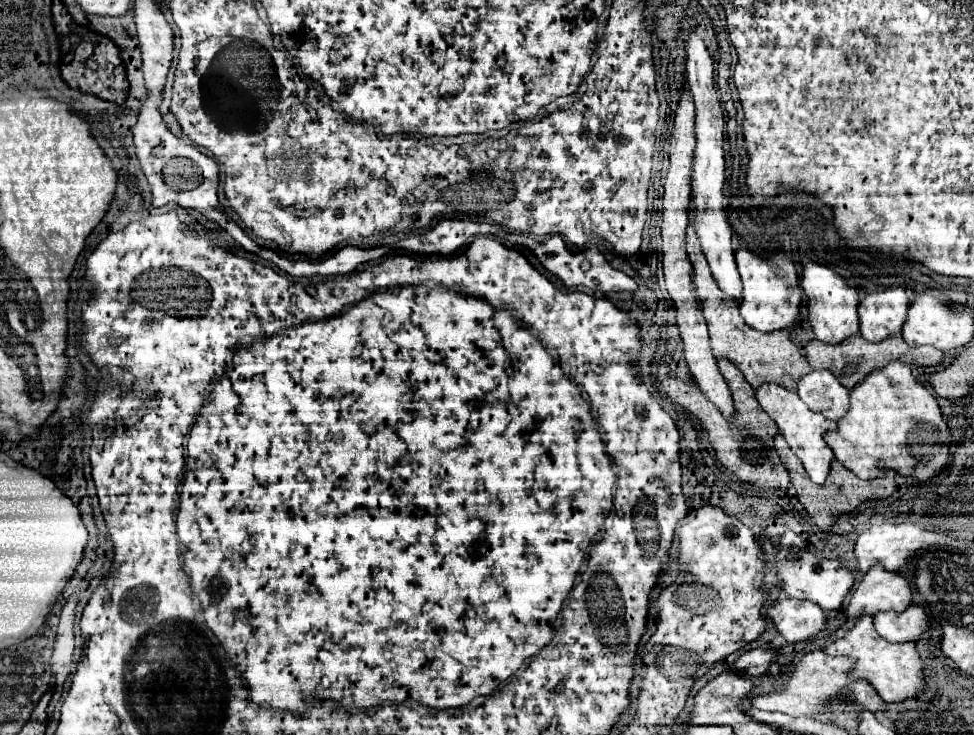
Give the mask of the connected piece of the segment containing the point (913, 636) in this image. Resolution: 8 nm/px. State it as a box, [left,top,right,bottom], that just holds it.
[873,605,927,643]

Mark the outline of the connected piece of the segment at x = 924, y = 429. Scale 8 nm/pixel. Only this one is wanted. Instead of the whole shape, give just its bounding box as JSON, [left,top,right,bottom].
[825,361,949,481]

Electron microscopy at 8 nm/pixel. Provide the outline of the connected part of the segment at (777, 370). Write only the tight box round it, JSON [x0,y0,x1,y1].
[687,207,811,389]

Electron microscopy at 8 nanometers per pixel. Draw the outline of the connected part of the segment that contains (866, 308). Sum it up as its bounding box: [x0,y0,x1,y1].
[859,287,909,341]

